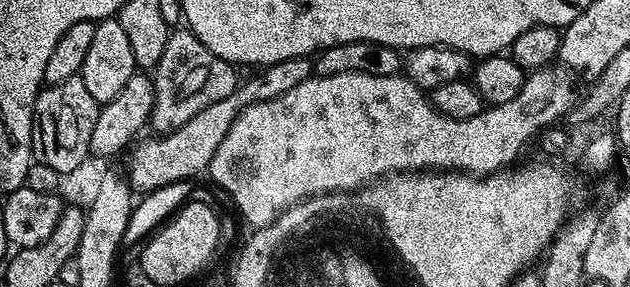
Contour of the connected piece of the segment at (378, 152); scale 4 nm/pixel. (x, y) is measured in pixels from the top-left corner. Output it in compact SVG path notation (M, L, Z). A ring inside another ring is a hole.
M562 66L533 69L527 75L520 94L516 94L516 98L512 98L512 102L486 106L483 107L480 114L476 114L476 118L457 120L439 112L434 107L431 97L423 89L417 88L404 74L397 76L377 76L376 74L364 74L363 72L345 72L344 74L332 74L331 76L315 74L309 80L300 82L300 86L292 86L292 90L288 90L288 94L280 94L276 98L253 104L243 110L236 118L236 122L232 122L228 134L224 134L224 142L220 142L220 146L212 158L208 176L211 176L234 199L234 204L238 207L239 214L251 224L249 227L254 230L268 226L281 212L286 212L292 205L298 204L302 200L307 200L309 196L319 196L322 192L353 192L354 189L371 183L375 178L388 176L394 172L453 170L480 177L489 176L492 172L509 169L515 163L513 160L521 154L522 147L530 139L533 141L542 129L561 121L567 115L567 112L575 106L574 84L570 79L572 79L571 73Z

